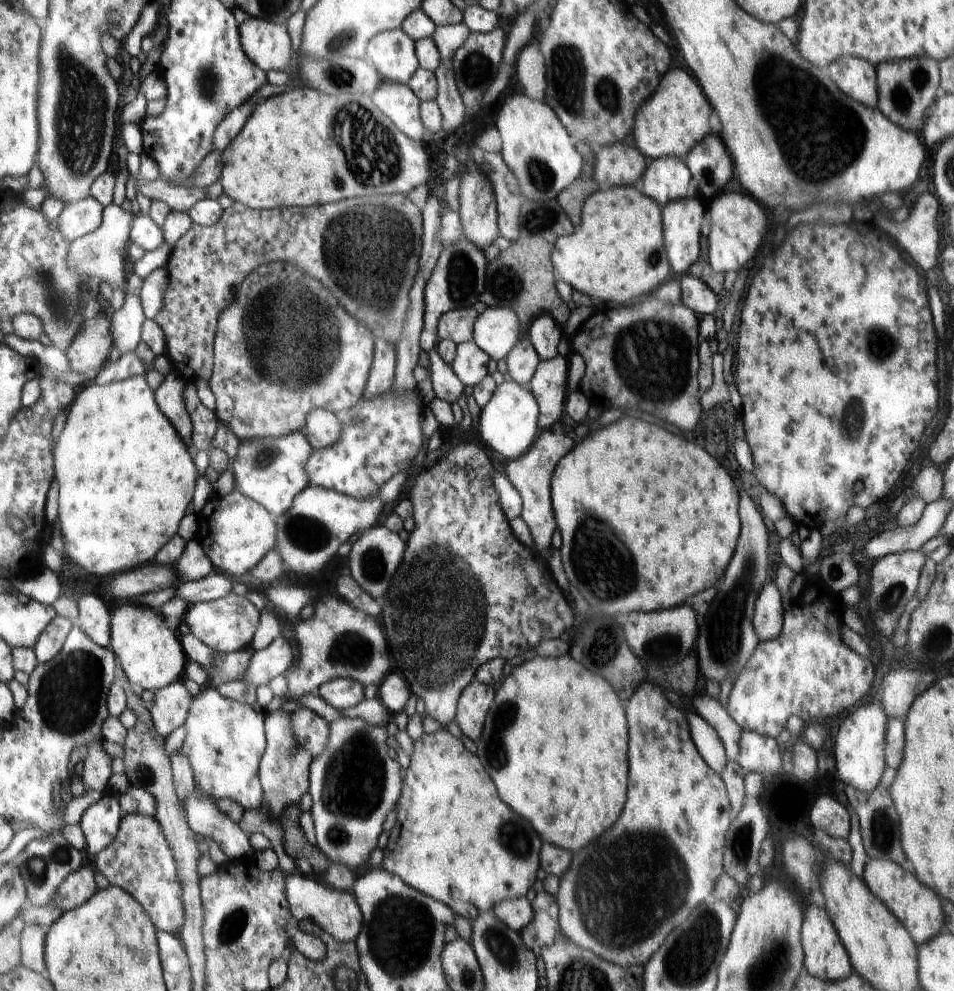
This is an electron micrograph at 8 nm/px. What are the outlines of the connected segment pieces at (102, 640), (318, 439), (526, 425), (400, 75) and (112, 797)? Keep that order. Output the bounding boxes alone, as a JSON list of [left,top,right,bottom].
[[77,596,111,648],[304,409,342,449],[477,381,540,460],[366,28,421,84],[78,791,124,856]]

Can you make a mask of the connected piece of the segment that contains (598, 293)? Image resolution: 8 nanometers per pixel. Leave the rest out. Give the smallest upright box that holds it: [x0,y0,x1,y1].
[551,186,670,306]

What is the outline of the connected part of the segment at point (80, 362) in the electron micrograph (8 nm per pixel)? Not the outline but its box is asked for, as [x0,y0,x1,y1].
[66,313,113,374]

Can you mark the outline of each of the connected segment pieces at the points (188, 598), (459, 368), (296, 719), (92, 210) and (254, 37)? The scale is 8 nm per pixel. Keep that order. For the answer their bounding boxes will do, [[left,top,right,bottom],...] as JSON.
[[173,574,233,606],[451,340,488,387],[291,704,329,755],[57,194,104,243],[241,17,292,71]]

